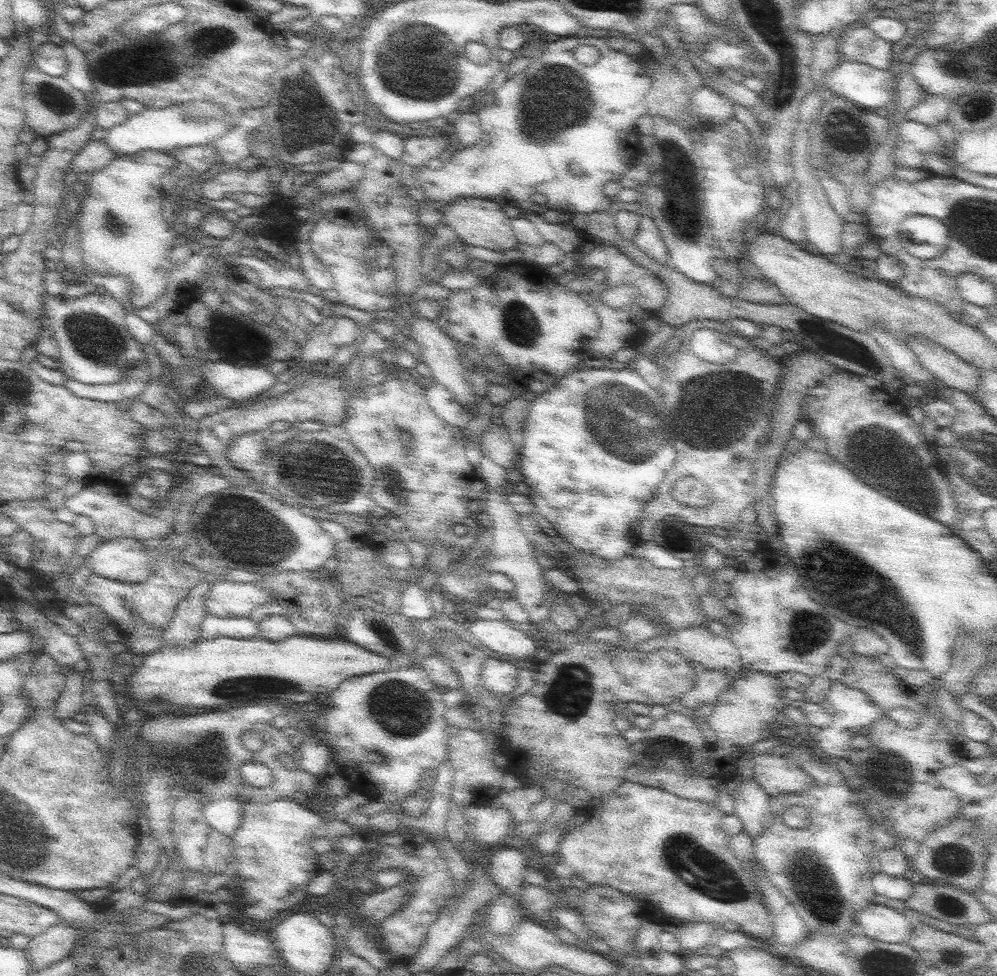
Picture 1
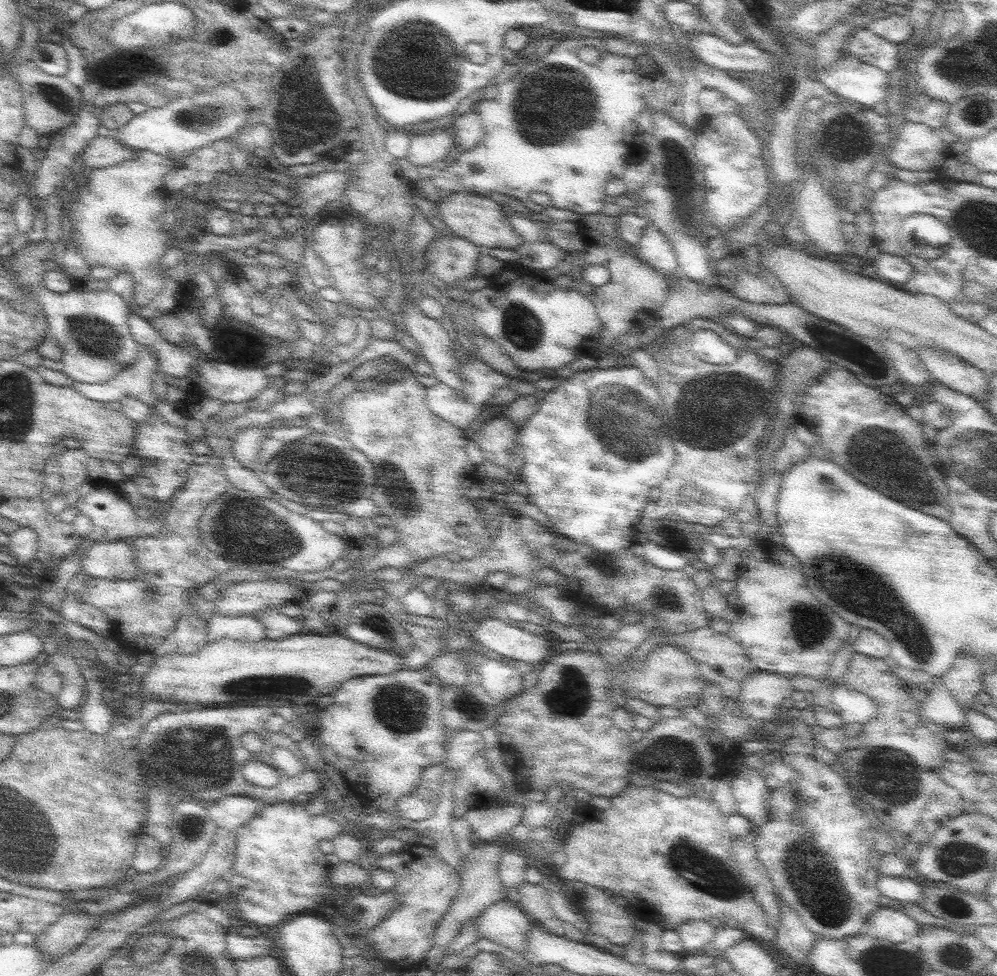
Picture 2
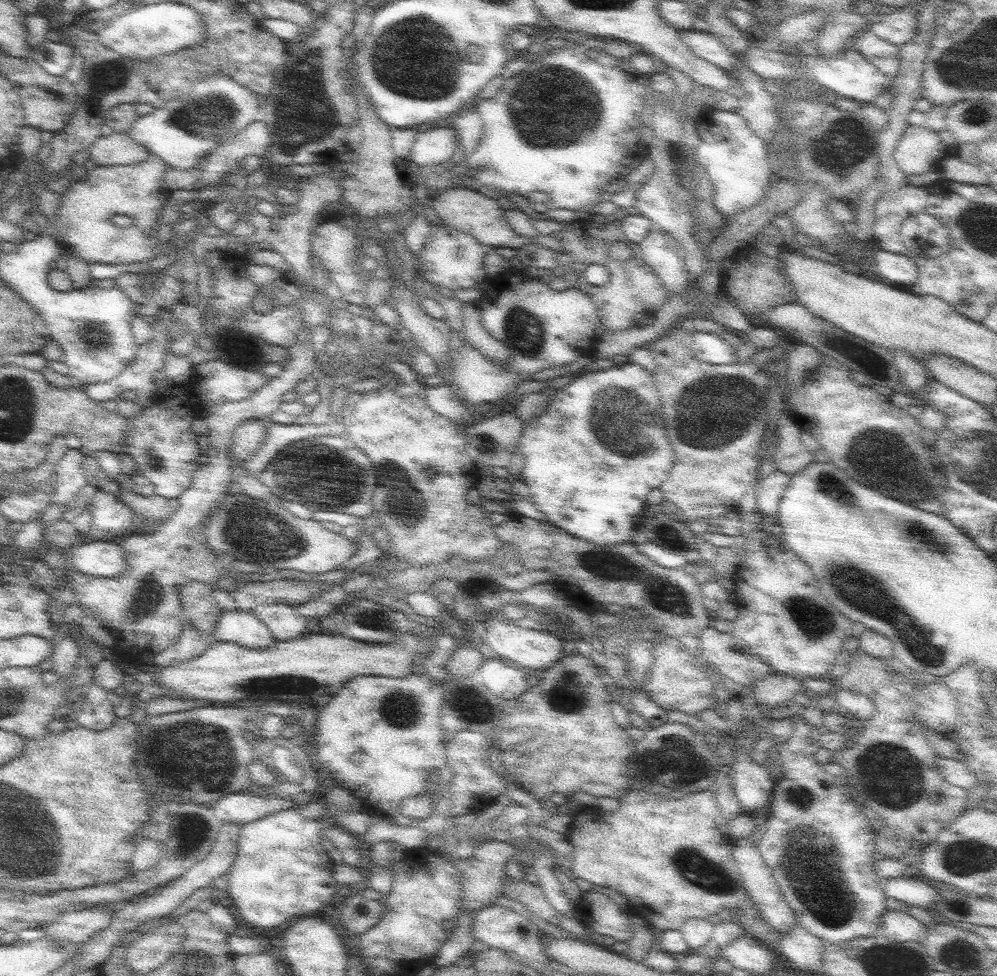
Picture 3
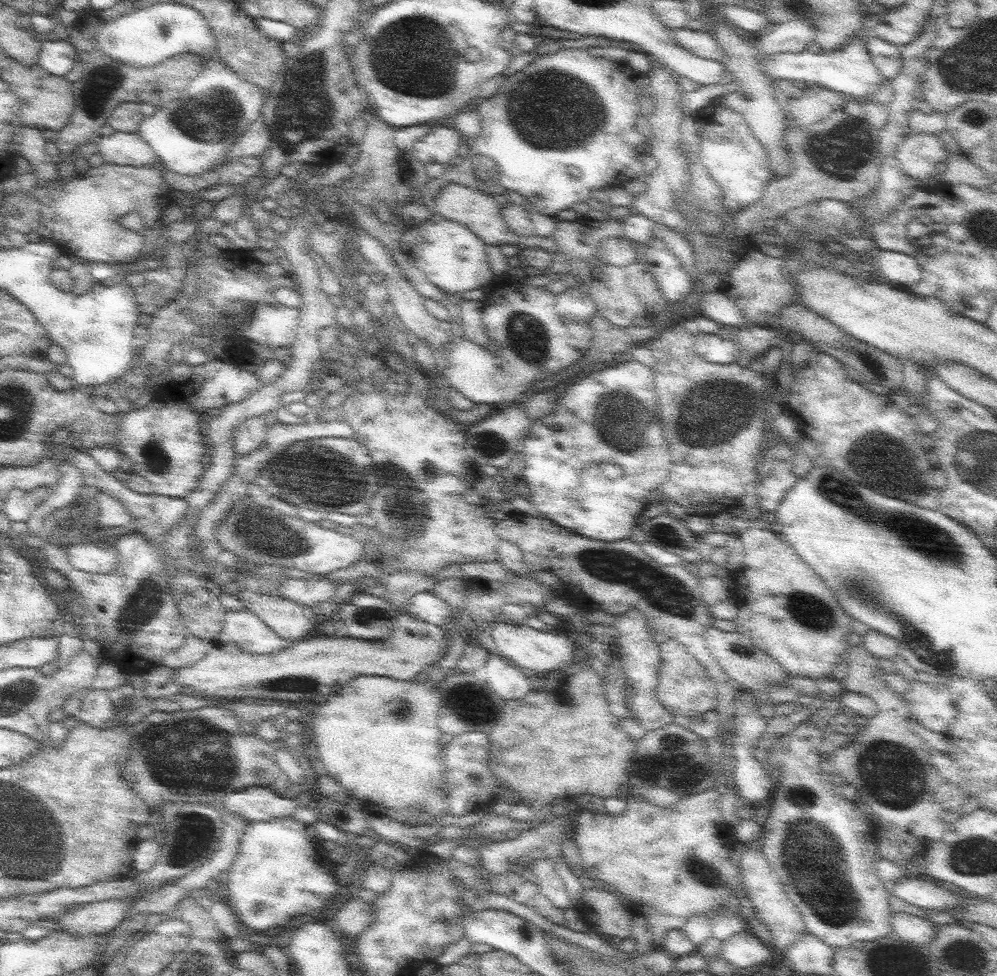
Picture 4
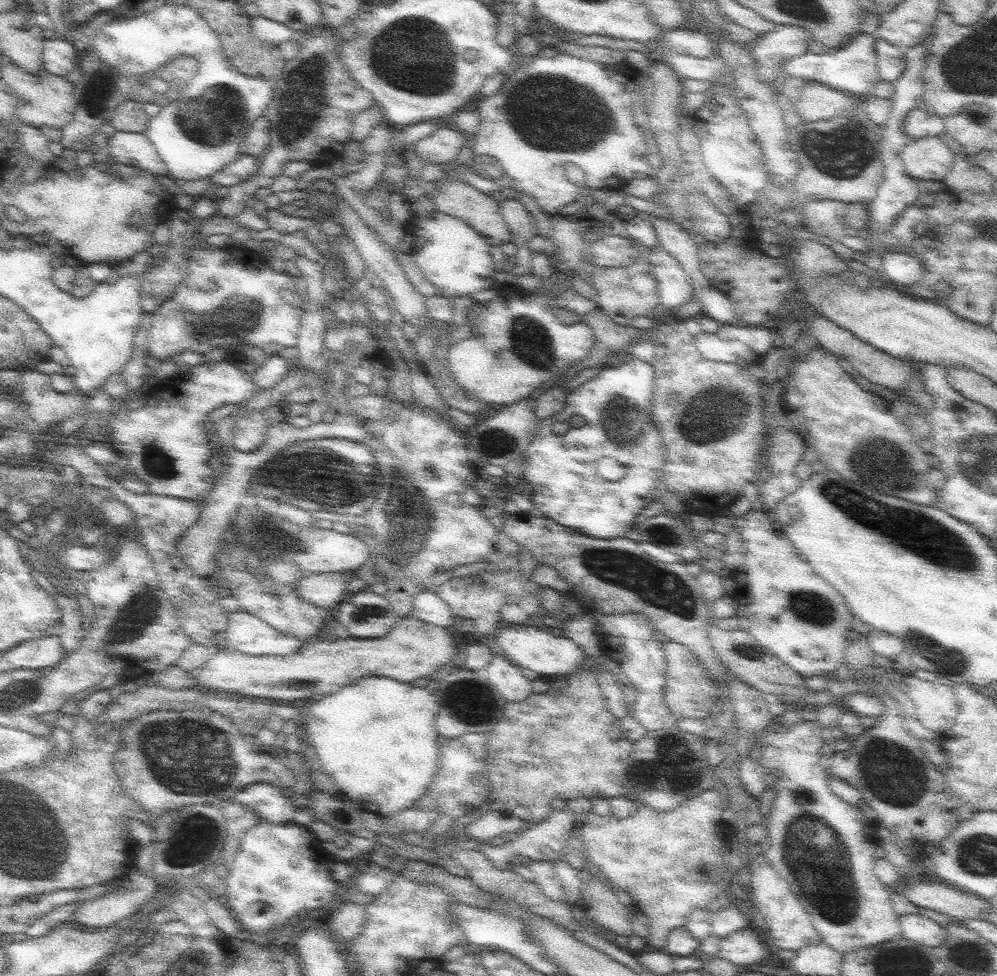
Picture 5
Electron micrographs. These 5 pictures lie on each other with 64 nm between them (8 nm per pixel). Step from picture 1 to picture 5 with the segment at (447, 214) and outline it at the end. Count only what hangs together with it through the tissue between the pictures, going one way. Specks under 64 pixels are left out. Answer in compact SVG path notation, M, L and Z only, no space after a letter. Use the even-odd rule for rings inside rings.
M463 180L441 182L431 202L435 204L435 210L439 210L439 212L443 212L447 216L453 216L457 220L465 220L475 232L479 232L485 238L487 246L497 246L499 248L503 244L513 242L513 234L511 234L511 230L509 230L509 226L507 226L507 222L505 222L505 218L501 214L501 204L495 202L491 196L479 192L477 188L469 186Z

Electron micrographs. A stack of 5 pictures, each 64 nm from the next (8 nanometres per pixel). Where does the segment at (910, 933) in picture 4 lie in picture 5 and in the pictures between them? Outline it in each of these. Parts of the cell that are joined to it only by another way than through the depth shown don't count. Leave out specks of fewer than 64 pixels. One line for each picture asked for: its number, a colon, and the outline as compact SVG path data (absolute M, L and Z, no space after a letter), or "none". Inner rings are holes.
5: M919 914L899 916L899 928L901 928L901 936L927 948L941 946L945 940L945 928Z

